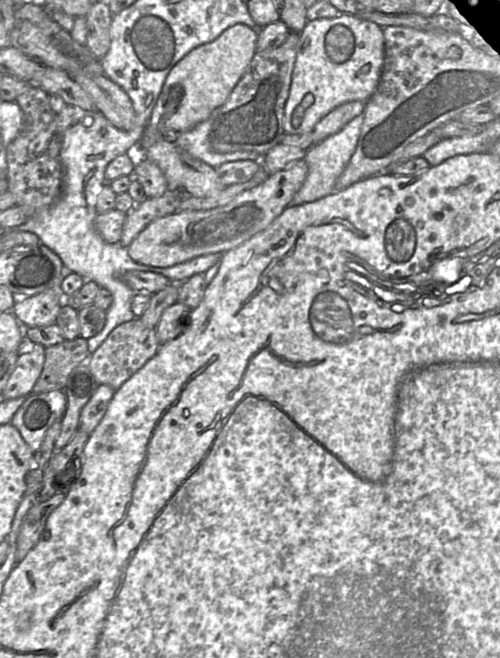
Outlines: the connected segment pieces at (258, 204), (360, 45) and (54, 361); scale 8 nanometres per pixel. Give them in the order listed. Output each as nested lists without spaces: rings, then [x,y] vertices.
[[[301,159],[269,175],[257,186],[241,192],[224,206],[209,210],[176,211],[157,218],[129,245],[129,256],[140,264],[170,267],[201,255],[223,254],[266,229],[290,204],[307,174],[307,164]]]
[[[341,14],[335,18],[307,21],[299,33],[289,96],[284,108],[284,132],[304,134],[337,106],[350,101],[366,102],[375,92],[384,64],[383,28],[359,16]]]
[[[78,337],[45,348],[43,370],[35,383],[31,394],[63,390],[71,372],[90,356],[87,339]]]

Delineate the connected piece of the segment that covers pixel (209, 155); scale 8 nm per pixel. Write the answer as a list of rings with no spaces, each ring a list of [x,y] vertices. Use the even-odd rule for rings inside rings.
[[[206,120],[187,132],[178,133],[175,144],[192,157],[214,168],[227,162],[240,160],[259,161],[263,158],[262,155],[253,151],[215,152],[209,139],[212,125],[210,120]]]

